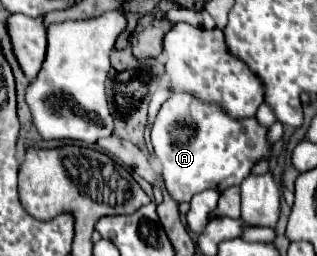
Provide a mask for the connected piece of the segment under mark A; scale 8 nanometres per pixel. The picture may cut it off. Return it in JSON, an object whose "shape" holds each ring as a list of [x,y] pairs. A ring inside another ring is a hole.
{"shape":[[[188,92],[172,94],[158,110],[158,116],[152,124],[152,146],[158,160],[162,162],[162,176],[166,188],[172,194],[172,198],[176,198],[176,202],[190,202],[194,194],[208,188],[224,192],[230,186],[238,186],[252,172],[256,162],[270,160],[272,156],[272,144],[268,142],[268,128],[262,126],[254,116],[242,120],[232,118],[220,104],[204,102]]]}

